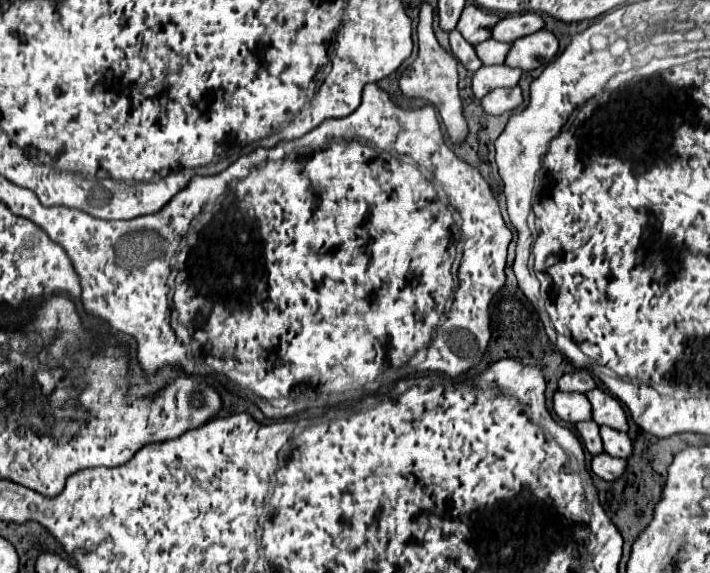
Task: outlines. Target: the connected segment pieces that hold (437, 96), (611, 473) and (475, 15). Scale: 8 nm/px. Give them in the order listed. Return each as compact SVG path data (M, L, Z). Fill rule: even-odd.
M423 1L421 3L421 11L419 11L419 22L416 32L418 34L419 51L417 59L401 73L399 79L399 87L403 91L403 95L407 97L423 97L427 101L431 101L433 105L437 105L437 111L447 127L447 133L451 137L453 143L459 143L465 135L467 135L467 121L461 113L461 99L459 99L459 91L457 91L457 61L451 53L447 53L435 39L433 35L433 7Z
M607 453L593 455L591 471L605 481L615 481L617 477L623 475L623 469L625 469L625 459L617 459L617 457L611 457Z
M465 5L463 13L457 21L457 31L465 37L465 41L475 45L475 43L481 43L491 37L491 27L499 19L501 17L497 13L487 13L477 5Z

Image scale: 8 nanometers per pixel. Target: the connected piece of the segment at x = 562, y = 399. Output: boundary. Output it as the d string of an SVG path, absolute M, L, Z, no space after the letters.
M555 391L553 395L553 411L559 419L577 423L591 419L591 407L583 393L563 393Z

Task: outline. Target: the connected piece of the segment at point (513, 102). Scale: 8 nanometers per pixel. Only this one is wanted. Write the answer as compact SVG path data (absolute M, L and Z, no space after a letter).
M517 85L511 89L499 87L481 99L481 105L489 115L501 115L507 111L513 111L521 103L523 103L523 95L521 95L521 89Z

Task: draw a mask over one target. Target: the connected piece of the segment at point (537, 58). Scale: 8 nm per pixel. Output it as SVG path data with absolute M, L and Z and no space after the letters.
M539 31L527 37L515 39L505 57L505 65L519 67L523 71L531 71L537 67L545 67L557 53L559 43L553 33Z

